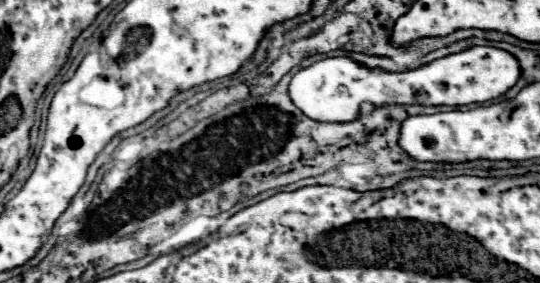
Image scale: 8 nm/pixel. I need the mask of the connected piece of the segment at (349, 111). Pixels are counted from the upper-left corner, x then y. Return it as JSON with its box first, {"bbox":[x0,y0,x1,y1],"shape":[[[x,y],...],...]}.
{"bbox":[290,45,520,121],"shape":[[[474,45],[460,53],[434,59],[418,69],[394,73],[360,65],[352,57],[326,57],[300,69],[290,81],[292,103],[314,121],[354,121],[364,101],[372,105],[470,105],[504,95],[520,77],[518,59],[496,47]]]}

